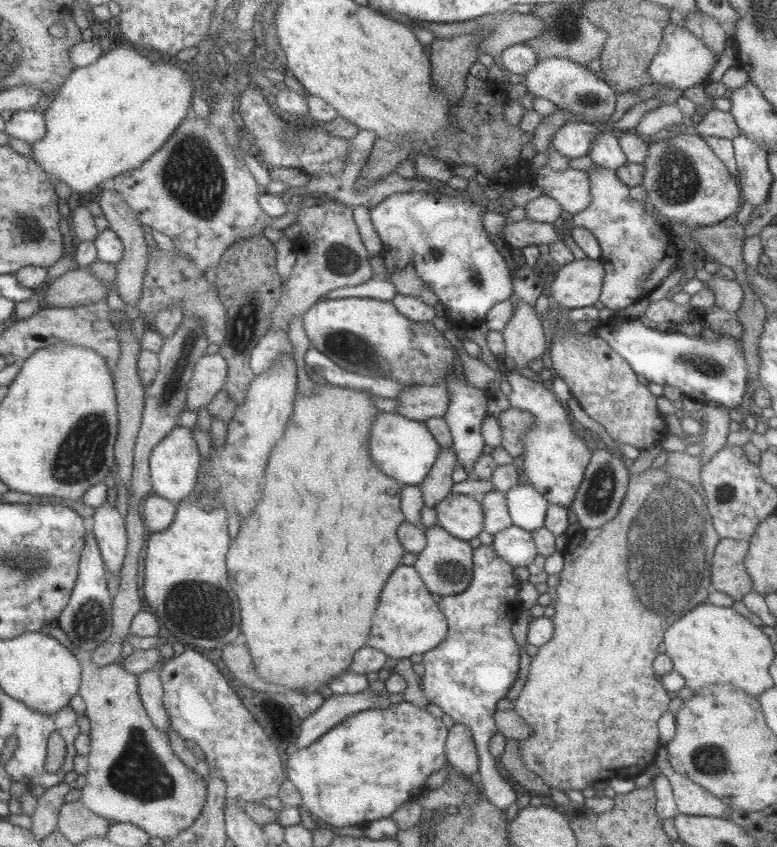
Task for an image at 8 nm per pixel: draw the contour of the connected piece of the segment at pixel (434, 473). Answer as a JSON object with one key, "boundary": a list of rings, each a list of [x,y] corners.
{"boundary":[[[445,446],[439,450],[432,468],[421,482],[426,506],[435,506],[451,492],[453,472],[459,465],[457,454],[452,447]]]}

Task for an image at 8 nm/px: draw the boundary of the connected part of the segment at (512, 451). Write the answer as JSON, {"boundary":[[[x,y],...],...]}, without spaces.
{"boundary":[[[510,407],[501,412],[497,419],[502,431],[502,448],[513,458],[521,455],[523,436],[535,421],[533,414],[530,411]]]}

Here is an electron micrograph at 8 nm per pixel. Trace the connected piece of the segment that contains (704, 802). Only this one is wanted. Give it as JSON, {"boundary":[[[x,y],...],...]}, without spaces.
{"boundary":[[[665,746],[658,749],[654,764],[658,766],[661,774],[668,777],[680,813],[690,816],[731,818],[733,809],[729,804],[722,802],[699,784],[673,770]]]}

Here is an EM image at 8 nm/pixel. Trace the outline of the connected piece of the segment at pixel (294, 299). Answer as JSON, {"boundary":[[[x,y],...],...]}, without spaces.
{"boundary":[[[323,199],[321,204],[300,208],[297,221],[301,224],[301,233],[293,240],[293,252],[297,253],[294,268],[283,287],[279,303],[272,313],[272,326],[269,329],[289,329],[293,316],[303,315],[328,292],[364,284],[376,277],[370,264],[371,256],[367,252],[353,209],[337,200]]]}

